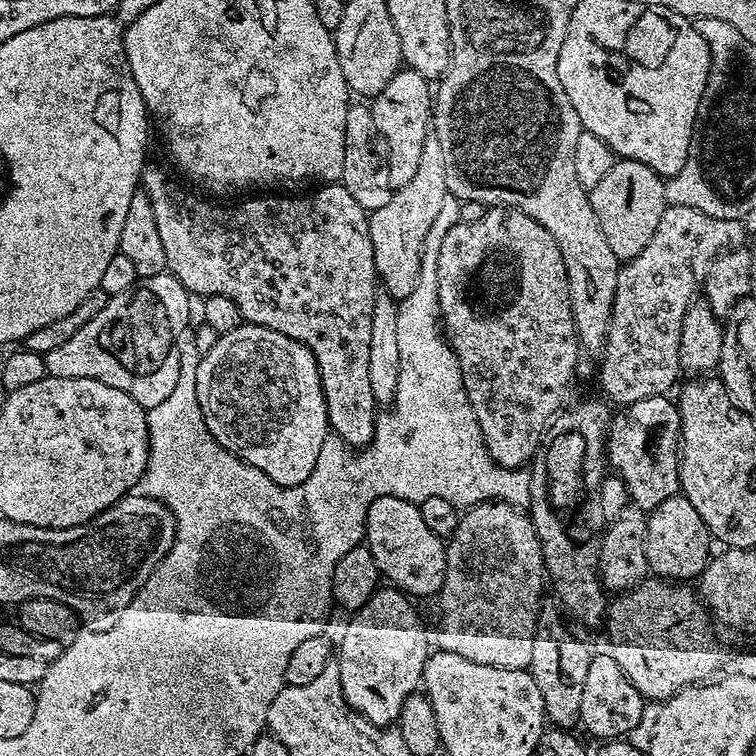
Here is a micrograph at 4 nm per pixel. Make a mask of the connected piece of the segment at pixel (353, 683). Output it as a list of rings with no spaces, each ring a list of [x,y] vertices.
[[[391,586],[377,587],[366,606],[351,613],[348,625],[338,640],[338,667],[342,678],[342,694],[346,702],[360,716],[364,716],[380,728],[395,725],[400,718],[402,702],[421,687],[424,667],[430,655],[430,632],[424,629],[416,608],[405,593]]]

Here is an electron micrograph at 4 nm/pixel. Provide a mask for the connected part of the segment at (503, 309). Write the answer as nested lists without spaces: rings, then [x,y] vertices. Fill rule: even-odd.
[[[492,206],[485,212],[488,213],[485,216],[478,217],[477,220],[465,219],[463,222],[454,225],[446,234],[446,238],[442,238],[442,246],[435,253],[437,274],[448,276],[448,280],[442,281],[440,288],[438,287],[442,335],[458,358],[458,366],[464,375],[466,394],[470,398],[470,406],[476,415],[480,434],[484,439],[484,446],[488,449],[488,457],[493,464],[503,468],[523,468],[536,455],[536,449],[539,448],[548,425],[569,403],[568,395],[572,392],[572,379],[576,376],[576,363],[580,360],[582,345],[580,337],[576,335],[576,323],[574,322],[574,314],[570,306],[570,294],[568,293],[566,266],[562,262],[558,242],[554,242],[550,233],[538,222],[534,222],[534,218],[522,214],[516,208]]]

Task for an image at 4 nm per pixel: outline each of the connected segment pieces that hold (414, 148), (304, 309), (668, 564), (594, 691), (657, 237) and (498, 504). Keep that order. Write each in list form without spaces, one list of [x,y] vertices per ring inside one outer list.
[[[405,67],[403,70],[396,72],[394,78],[390,78],[390,82],[386,82],[384,89],[371,101],[370,107],[376,127],[375,135],[379,139],[380,136],[384,139],[384,148],[388,151],[388,168],[386,164],[388,185],[394,190],[406,186],[406,182],[410,182],[410,178],[414,178],[415,172],[418,171],[422,146],[430,134],[430,121],[434,107],[434,92],[430,87],[430,82],[422,74],[418,74],[410,67]]]
[[[152,162],[145,163],[144,169],[140,172],[140,188],[151,198],[154,206],[154,222],[158,225],[158,234],[162,238],[162,250],[166,250],[167,271],[176,276],[178,282],[182,282],[182,286],[188,293],[202,297],[210,294],[226,294],[226,298],[231,298],[238,306],[241,321],[260,324],[278,334],[286,334],[286,338],[294,338],[307,346],[314,354],[314,362],[318,366],[322,394],[326,398],[329,429],[349,446],[367,445],[368,441],[372,439],[378,415],[374,390],[370,390],[370,318],[374,312],[378,277],[374,266],[374,246],[370,246],[369,213],[365,212],[362,206],[358,206],[358,202],[354,202],[350,190],[346,190],[343,183],[337,182],[313,187],[308,190],[312,192],[306,193],[305,196],[256,194],[251,198],[237,199],[240,200],[237,204],[228,204],[232,202],[217,202],[215,199],[205,198],[203,195],[195,196],[194,193],[187,192],[186,189],[180,188],[178,181],[168,177],[166,169],[159,168]]]
[[[677,494],[666,498],[662,506],[647,513],[647,518],[646,562],[649,573],[673,582],[695,581],[708,565],[710,553],[713,551],[712,544],[714,545],[713,537],[706,522],[702,522],[698,510],[690,506],[683,494]]]
[[[597,651],[590,662],[590,670],[586,670],[586,683],[582,689],[582,706],[578,721],[579,727],[582,726],[590,735],[597,736],[597,741],[600,742],[627,738],[630,730],[634,730],[634,726],[638,726],[645,703],[644,696],[634,688],[634,682],[630,682],[630,678],[626,678],[626,674],[622,674],[622,666],[618,666],[618,662],[614,662],[612,655],[607,651]]]
[[[673,203],[665,207],[662,222],[658,222],[658,230],[654,230],[654,238],[650,238],[646,250],[621,267],[612,325],[600,360],[600,388],[613,405],[663,396],[677,387],[682,376],[682,318],[703,285],[704,275],[717,253],[745,243],[744,226],[739,220],[714,218],[694,206]]]
[[[483,500],[473,508],[467,509],[461,515],[454,534],[446,540],[446,578],[442,582],[438,593],[440,600],[440,629],[434,632],[434,644],[439,651],[450,654],[460,654],[470,662],[482,662],[482,666],[498,666],[506,670],[528,670],[532,667],[534,654],[534,630],[536,629],[536,614],[542,607],[540,595],[546,592],[546,573],[544,570],[544,555],[542,546],[538,542],[538,534],[534,530],[532,520],[527,511],[521,510],[515,504],[508,504],[504,500]]]

